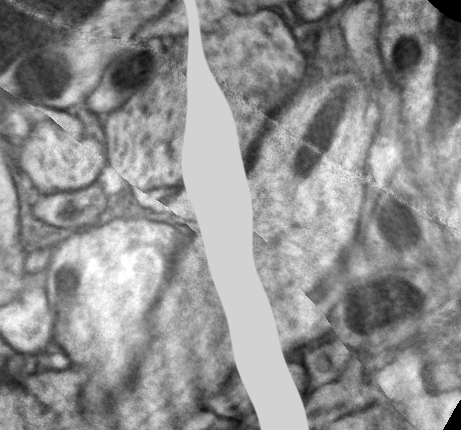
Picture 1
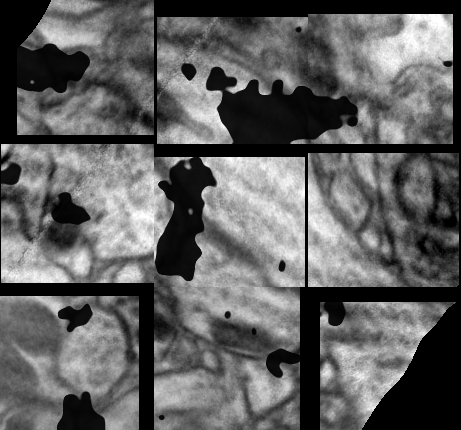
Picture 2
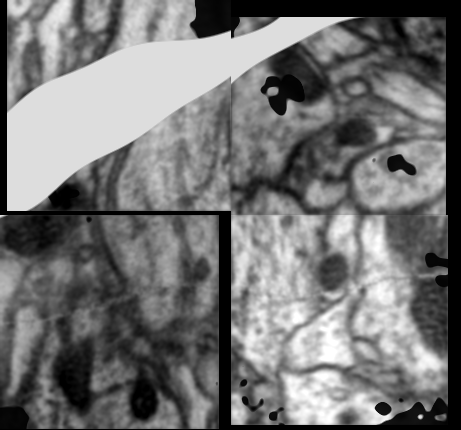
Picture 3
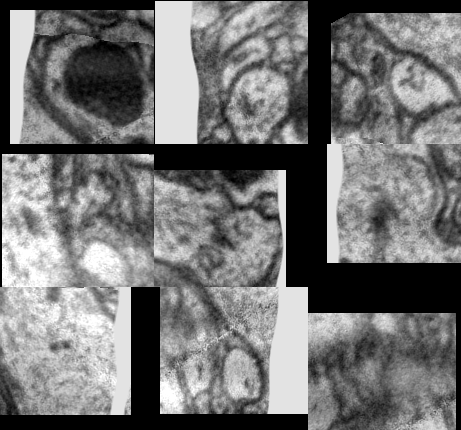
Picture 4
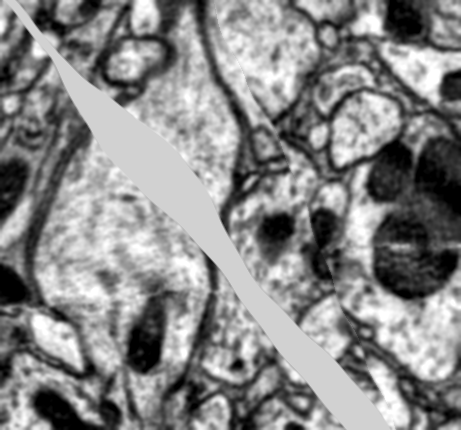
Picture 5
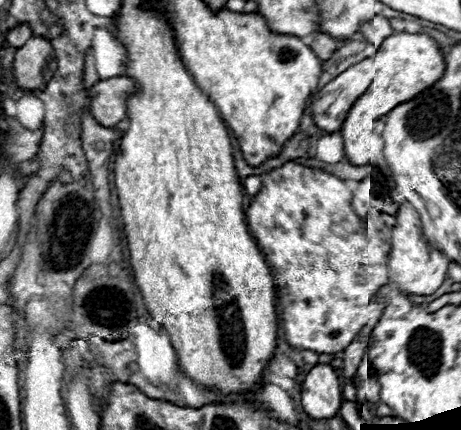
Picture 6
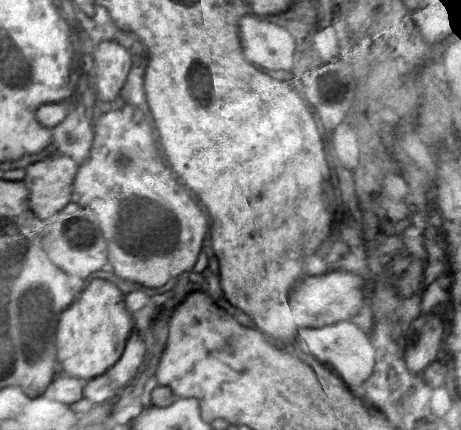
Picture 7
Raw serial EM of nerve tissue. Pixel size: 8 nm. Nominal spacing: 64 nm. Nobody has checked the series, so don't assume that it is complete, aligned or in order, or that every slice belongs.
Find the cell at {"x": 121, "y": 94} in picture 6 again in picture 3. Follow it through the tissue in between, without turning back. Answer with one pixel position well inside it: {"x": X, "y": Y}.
{"x": 97, "y": 13}

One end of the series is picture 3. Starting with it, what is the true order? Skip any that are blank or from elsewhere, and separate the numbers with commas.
3, 2, 1, 6, 5, 7, 4

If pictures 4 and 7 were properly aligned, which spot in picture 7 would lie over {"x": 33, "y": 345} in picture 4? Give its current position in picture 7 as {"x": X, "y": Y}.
{"x": 283, "y": 198}

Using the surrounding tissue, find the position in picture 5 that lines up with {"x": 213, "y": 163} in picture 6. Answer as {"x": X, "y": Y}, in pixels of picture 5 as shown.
{"x": 215, "y": 152}

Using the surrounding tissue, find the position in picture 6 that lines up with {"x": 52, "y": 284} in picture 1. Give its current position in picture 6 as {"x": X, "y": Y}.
{"x": 293, "y": 43}

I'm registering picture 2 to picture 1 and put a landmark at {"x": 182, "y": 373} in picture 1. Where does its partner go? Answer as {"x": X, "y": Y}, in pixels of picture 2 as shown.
{"x": 326, "y": 257}

